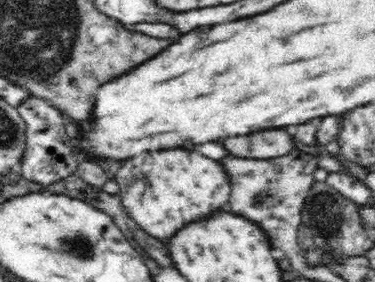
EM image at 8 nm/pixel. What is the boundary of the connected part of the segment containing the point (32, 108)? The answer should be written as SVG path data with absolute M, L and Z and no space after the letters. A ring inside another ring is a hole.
M36 97L25 99L17 110L22 119L25 119L27 137L24 158L18 169L20 173L27 180L40 183L40 185L52 185L60 179L67 181L68 178L72 178L72 171L76 171L76 167L78 167L78 157L74 155L74 147L78 143L76 141L72 143L68 139L64 117L60 115L60 110L44 98ZM58 155L62 155L62 157L58 157Z

